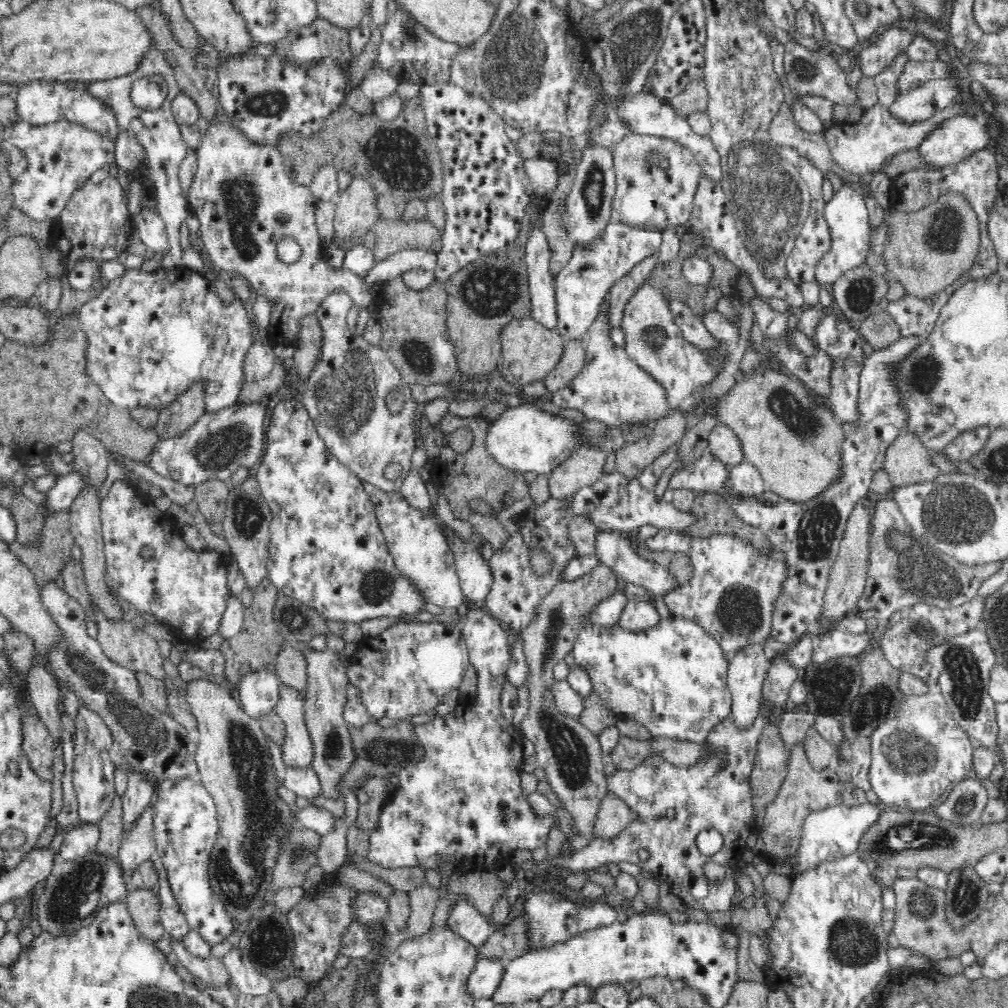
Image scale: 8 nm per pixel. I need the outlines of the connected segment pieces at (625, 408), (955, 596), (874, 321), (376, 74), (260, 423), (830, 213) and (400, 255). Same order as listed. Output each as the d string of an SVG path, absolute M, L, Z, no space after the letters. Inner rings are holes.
M608 300L584 340L585 363L580 374L570 382L570 386L562 388L549 398L560 408L579 411L585 419L601 422L606 426L618 429L625 426L629 430L653 428L675 410L670 405L668 391L665 385L646 372L646 368L612 342L607 314Z
M879 498L874 506L874 517L871 520L872 532L870 532L868 542L867 583L864 594L860 598L862 608L859 614L862 618L890 618L894 612L915 604L940 605L942 608L954 605L956 608L958 605L966 604L966 601L975 595L986 576L990 576L1002 564L1006 564L1006 559L997 560L996 563L978 563L977 565L960 563L949 553L938 550L924 538L919 537L906 522L905 516L900 512L900 507L893 499Z
M886 311L868 316L857 326L873 350L884 348L901 335L896 321Z
M374 64L372 68L365 72L361 89L369 102L374 104L392 96L392 94L399 93L401 81L380 64Z
M266 399L251 403L236 402L215 413L204 413L194 426L178 438L160 440L148 466L162 476L186 484L189 489L208 480L228 482L234 472L256 466L265 455L266 405Z
M844 183L842 188L834 194L833 200L825 204L825 219L831 234L831 246L823 254L816 268L815 278L820 286L835 283L846 271L864 265L870 252L878 249L882 251L891 242L891 228L886 221L880 228L872 228L868 224L868 210L864 195L858 194L851 183Z
M406 249L388 255L381 261L376 258L376 264L362 277L366 286L380 286L386 282L401 278L402 274L410 270L422 269L423 271L434 270L437 263L437 255L429 250Z

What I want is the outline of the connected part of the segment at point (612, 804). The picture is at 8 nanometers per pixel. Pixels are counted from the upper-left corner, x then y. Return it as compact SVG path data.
M607 795L600 803L592 827L593 838L611 839L633 819L631 810L616 797Z

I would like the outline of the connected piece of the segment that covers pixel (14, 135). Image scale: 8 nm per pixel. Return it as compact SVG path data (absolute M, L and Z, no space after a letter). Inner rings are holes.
M63 120L42 126L25 122L10 125L4 129L2 139L8 146L16 145L24 151L28 167L15 179L15 208L36 222L58 217L72 192L78 188L78 183L88 180L100 168L112 166L115 162L115 141Z

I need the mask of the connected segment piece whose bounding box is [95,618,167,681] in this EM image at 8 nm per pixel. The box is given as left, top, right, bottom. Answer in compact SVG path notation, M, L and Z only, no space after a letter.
M101 618L97 623L96 643L100 645L104 655L112 663L120 667L129 669L132 672L148 675L149 678L163 681L166 677L163 664L165 659L162 658L157 641L148 633L135 627L129 619L122 620L120 624L113 624L109 620Z

